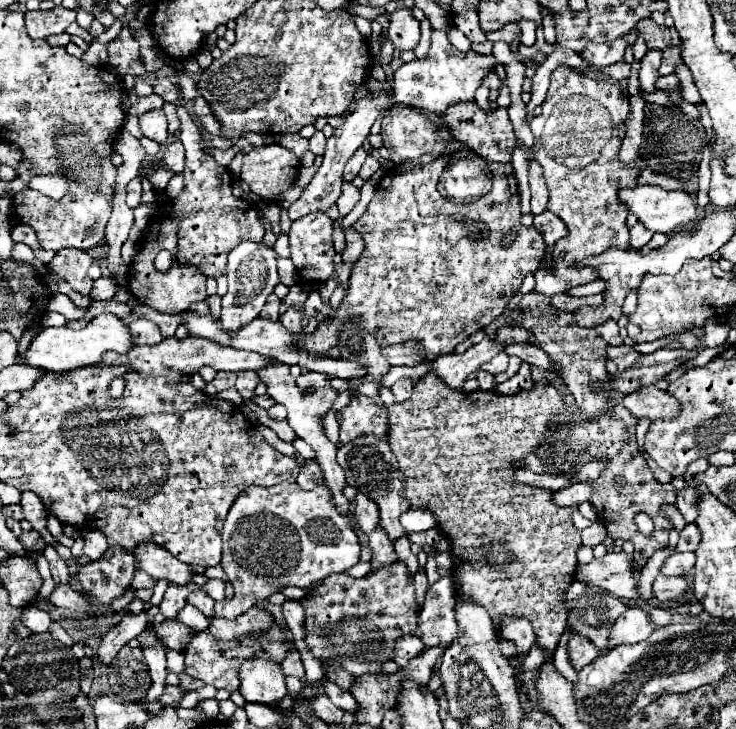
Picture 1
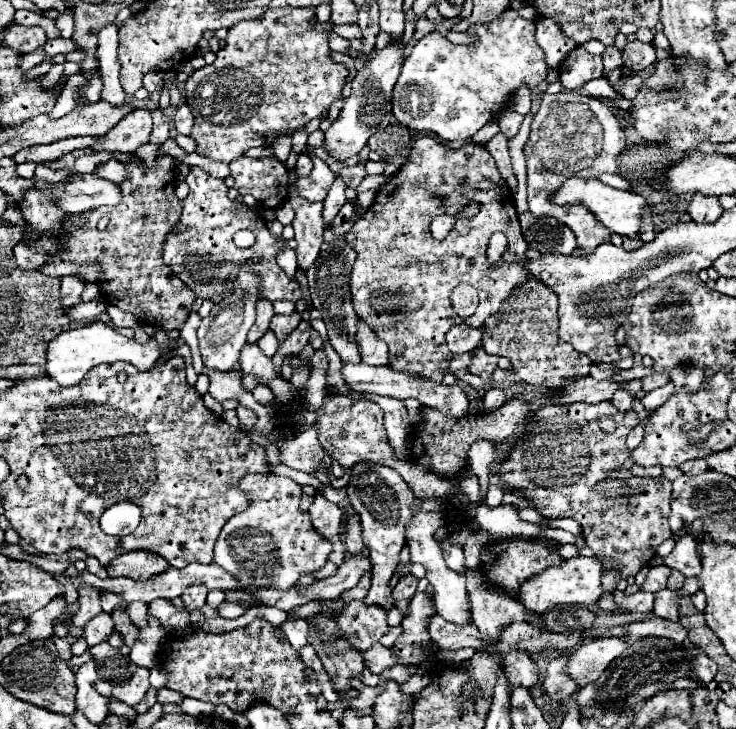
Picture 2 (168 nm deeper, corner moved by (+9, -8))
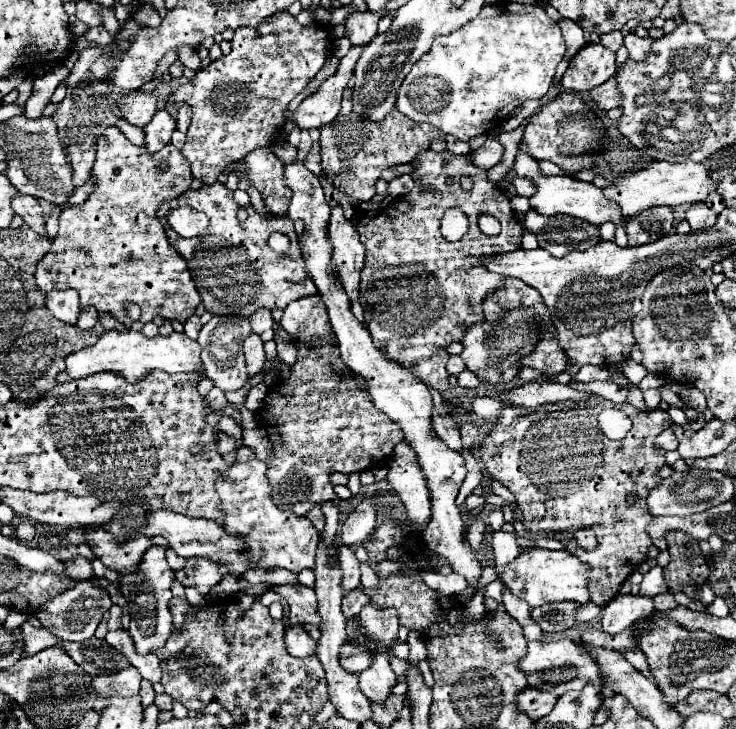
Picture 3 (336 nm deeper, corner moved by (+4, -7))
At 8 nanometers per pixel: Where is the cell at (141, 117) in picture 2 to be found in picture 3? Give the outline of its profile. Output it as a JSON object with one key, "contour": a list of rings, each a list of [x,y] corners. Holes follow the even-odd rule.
{"contour":[[[133,93],[129,97],[121,97],[117,99],[117,107],[121,109],[123,117],[135,125],[135,127],[147,127],[151,117],[155,115],[157,111],[157,99],[153,93]]]}

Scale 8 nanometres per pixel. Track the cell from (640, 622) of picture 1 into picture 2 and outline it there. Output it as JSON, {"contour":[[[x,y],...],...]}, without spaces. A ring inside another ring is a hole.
{"contour":[[[588,640],[580,648],[572,650],[566,664],[566,674],[578,684],[578,688],[584,688],[596,682],[608,664],[624,652],[624,648],[628,648],[624,640]]]}

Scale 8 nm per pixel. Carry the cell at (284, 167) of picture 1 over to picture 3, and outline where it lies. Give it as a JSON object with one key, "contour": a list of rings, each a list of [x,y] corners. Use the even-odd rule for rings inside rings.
{"contour":[[[257,149],[245,155],[243,161],[247,163],[251,183],[263,195],[267,209],[273,215],[285,215],[291,191],[289,187],[285,187],[285,165],[279,161],[279,157],[275,157],[271,149]]]}

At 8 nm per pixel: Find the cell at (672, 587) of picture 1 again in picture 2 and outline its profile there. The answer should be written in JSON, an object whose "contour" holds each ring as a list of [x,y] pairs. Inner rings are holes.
{"contour":[[[614,592],[614,614],[646,614],[652,612],[654,606],[654,594],[652,592],[636,592],[632,596],[626,596],[624,592]]]}

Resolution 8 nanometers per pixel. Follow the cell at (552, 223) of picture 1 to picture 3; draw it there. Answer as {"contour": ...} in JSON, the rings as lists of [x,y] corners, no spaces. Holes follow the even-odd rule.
{"contour":[[[529,209],[525,213],[523,225],[537,237],[539,247],[549,251],[555,257],[569,253],[569,235],[575,235],[573,241],[577,241],[577,243],[587,241],[589,243],[587,247],[591,247],[599,241],[597,225],[585,223],[581,219],[573,219],[573,217],[563,217],[563,215],[545,217],[545,215]]]}

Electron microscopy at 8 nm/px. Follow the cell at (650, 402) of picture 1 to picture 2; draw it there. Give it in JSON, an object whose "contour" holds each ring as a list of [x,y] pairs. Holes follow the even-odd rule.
{"contour":[[[620,388],[618,392],[614,392],[612,394],[612,400],[610,400],[618,410],[622,410],[622,412],[626,412],[626,410],[630,410],[632,408],[632,402],[634,402],[634,396],[632,394],[628,394],[624,388]]]}

